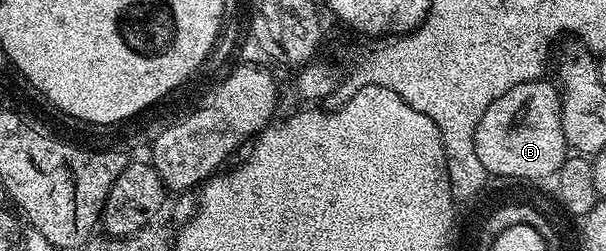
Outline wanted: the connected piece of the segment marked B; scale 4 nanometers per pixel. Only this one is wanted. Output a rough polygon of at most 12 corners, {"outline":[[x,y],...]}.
{"outline":[[524,82],[478,135],[484,167],[553,176],[567,150],[562,99]]}

